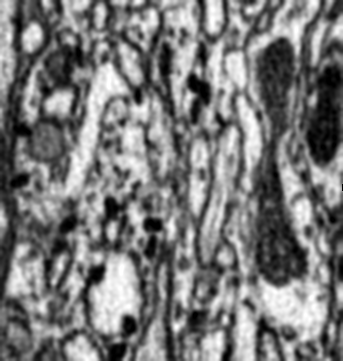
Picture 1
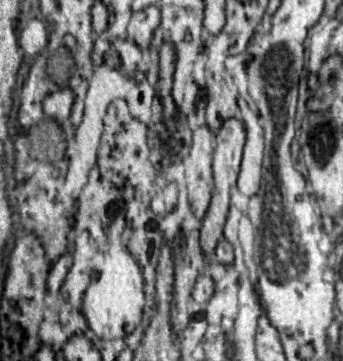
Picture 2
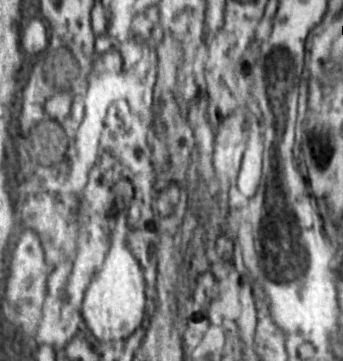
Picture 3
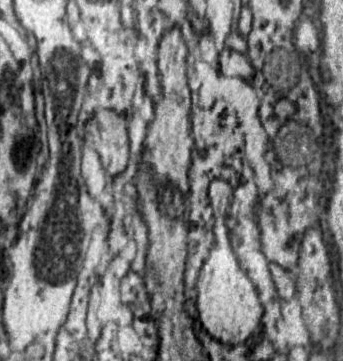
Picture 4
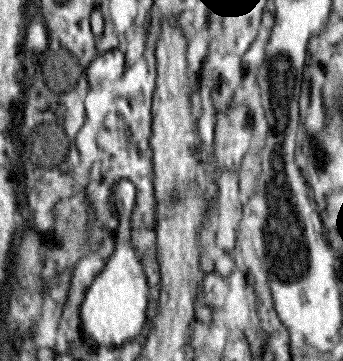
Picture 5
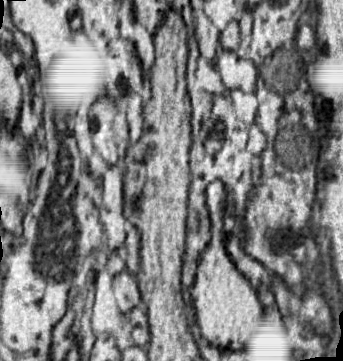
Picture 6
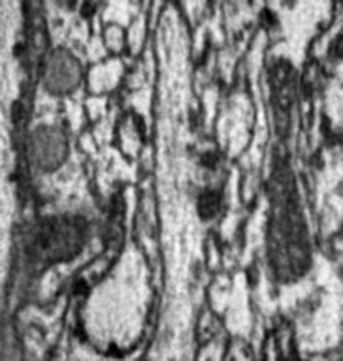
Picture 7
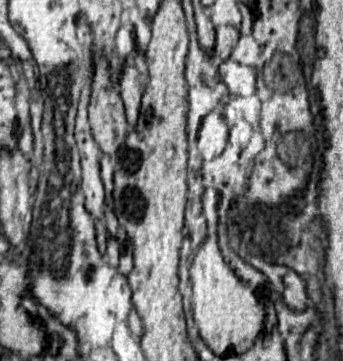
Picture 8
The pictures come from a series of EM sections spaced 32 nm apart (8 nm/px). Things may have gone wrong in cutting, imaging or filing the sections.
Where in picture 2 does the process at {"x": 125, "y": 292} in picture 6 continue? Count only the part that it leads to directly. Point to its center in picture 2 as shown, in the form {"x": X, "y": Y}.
{"x": 205, "y": 288}

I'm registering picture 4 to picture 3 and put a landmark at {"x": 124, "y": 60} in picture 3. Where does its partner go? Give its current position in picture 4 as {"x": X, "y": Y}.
{"x": 218, "y": 60}

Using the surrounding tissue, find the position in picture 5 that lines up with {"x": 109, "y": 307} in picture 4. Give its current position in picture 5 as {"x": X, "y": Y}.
{"x": 233, "y": 307}

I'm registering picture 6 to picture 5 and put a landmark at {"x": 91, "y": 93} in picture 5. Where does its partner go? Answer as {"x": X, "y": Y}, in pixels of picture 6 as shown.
{"x": 251, "y": 93}

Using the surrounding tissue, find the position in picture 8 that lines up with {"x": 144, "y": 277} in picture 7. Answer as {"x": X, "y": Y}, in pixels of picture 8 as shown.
{"x": 198, "y": 277}

